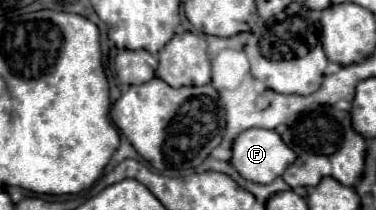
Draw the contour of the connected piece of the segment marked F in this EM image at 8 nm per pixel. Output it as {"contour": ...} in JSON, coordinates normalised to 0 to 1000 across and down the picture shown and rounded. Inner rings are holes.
{"contour":[[[657,614],[620,671],[620,748],[614,786],[636,814],[636,833],[673,871],[721,871],[785,767],[785,729],[753,681],[737,624],[721,614]]]}

